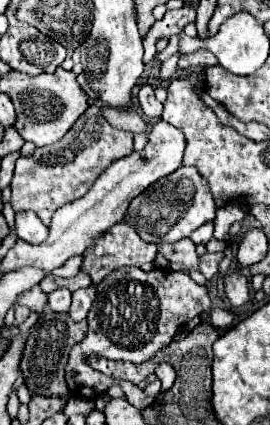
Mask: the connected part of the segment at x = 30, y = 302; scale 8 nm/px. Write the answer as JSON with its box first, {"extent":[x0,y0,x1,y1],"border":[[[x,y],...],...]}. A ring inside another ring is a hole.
{"extent":[18,285,46,315],"border":[[[36,285],[36,287],[32,287],[30,291],[24,291],[24,293],[18,297],[18,305],[24,305],[24,307],[28,307],[30,311],[42,315],[42,311],[44,311],[44,307],[46,307],[46,293]]]}

